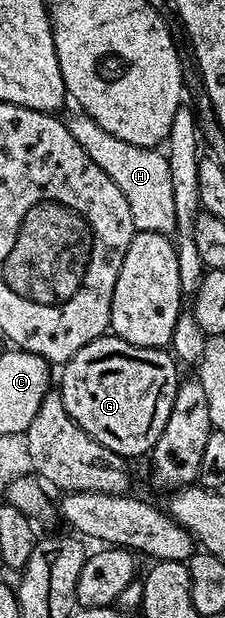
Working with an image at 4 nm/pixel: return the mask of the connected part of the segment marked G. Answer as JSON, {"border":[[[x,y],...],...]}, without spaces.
{"border":[[[108,332],[86,344],[69,362],[63,363],[64,375],[61,378],[59,375],[58,393],[64,401],[66,412],[91,438],[110,448],[110,452],[132,460],[139,454],[147,455],[166,428],[176,389],[182,381],[181,375],[176,375],[176,366],[177,359],[167,349],[135,346]]]}

